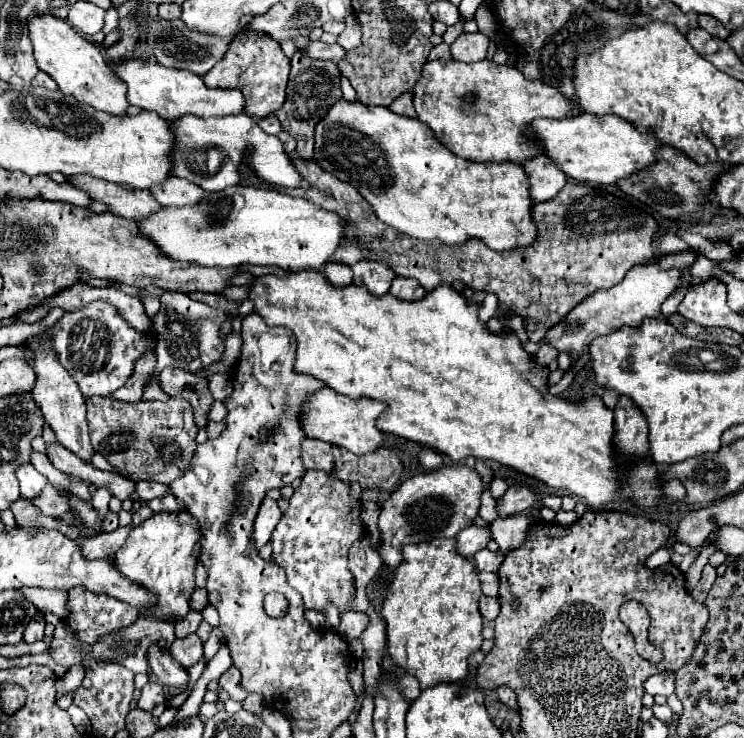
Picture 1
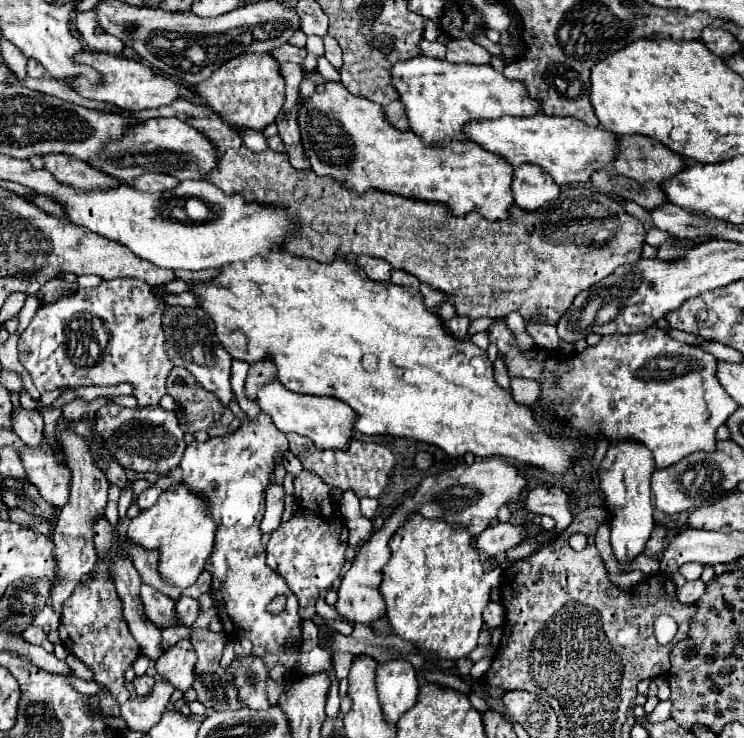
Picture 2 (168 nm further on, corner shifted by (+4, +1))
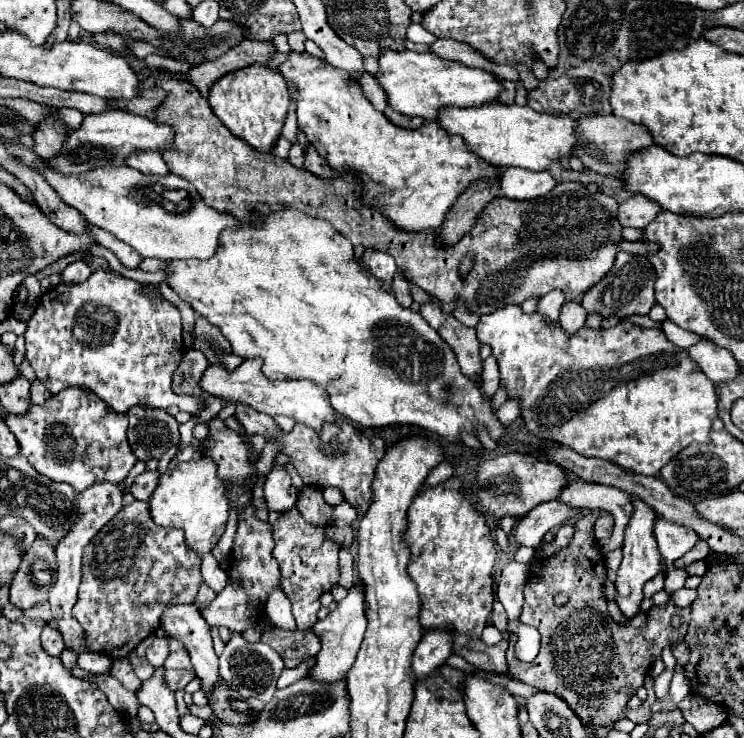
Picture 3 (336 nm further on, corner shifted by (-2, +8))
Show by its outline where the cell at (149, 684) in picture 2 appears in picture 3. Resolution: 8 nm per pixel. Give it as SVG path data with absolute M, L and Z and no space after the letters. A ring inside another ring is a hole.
M132 653L132 655L128 657L128 661L132 663L132 669L134 669L134 673L136 673L136 677L138 677L140 681L146 681L146 679L152 677L154 667L146 661L146 657L140 657L138 653Z

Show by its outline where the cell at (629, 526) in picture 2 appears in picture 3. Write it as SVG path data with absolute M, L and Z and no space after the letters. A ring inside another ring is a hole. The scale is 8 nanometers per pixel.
M634 499L634 503L636 503L636 507L634 507L630 523L626 525L626 535L624 535L624 545L622 545L624 559L622 559L622 565L616 571L616 579L614 579L616 603L618 603L618 607L626 619L632 619L640 613L640 605L644 599L644 591L642 591L644 585L662 571L662 559L660 559L660 553L656 547L656 539L652 535L652 525L656 521L654 509L648 507L640 499Z

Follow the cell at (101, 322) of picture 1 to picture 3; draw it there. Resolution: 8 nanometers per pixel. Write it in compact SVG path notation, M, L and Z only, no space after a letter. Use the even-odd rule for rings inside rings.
M94 271L80 285L60 283L50 291L44 291L40 303L28 323L26 359L30 361L36 377L48 387L52 395L70 385L90 387L100 399L108 403L116 413L128 413L128 407L160 407L170 415L186 411L198 415L206 401L202 395L176 395L170 389L172 375L184 355L180 311L166 299L148 299L140 291L140 283L122 277L114 271Z

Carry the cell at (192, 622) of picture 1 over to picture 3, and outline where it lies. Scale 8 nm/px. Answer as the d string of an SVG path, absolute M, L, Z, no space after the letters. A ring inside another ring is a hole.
M156 637L154 643L146 649L146 659L148 659L154 667L162 667L166 657L168 657L168 639L166 639L166 637Z

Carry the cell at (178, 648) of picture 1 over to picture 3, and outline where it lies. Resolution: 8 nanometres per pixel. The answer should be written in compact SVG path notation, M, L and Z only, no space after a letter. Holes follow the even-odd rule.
M168 639L170 641L170 655L164 663L164 669L192 669L192 663L190 663L190 655L188 651L184 649L184 645L178 641L178 639Z

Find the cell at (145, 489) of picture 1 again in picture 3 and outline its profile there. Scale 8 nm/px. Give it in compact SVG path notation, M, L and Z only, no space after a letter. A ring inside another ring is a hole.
M66 387L58 395L50 397L44 405L32 405L26 415L8 415L6 425L14 433L20 453L38 473L50 477L52 481L70 483L78 493L99 482L122 482L138 461L128 447L128 417L112 411L98 395L86 393L82 387Z

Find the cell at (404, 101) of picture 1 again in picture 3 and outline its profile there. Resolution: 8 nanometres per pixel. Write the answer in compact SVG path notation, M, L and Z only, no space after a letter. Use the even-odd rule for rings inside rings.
M386 107L386 111L384 111L384 115L394 123L394 125L398 125L398 127L404 127L404 129L418 129L422 123L424 123L424 119L416 119L416 117L408 117L408 115L400 115L400 113L396 113L394 109L390 109L390 107Z

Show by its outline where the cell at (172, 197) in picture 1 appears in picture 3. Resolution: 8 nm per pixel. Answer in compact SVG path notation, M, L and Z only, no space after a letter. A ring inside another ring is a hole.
M140 151L140 155L128 155L128 165L146 173L146 175L168 175L168 167L160 153L154 151Z

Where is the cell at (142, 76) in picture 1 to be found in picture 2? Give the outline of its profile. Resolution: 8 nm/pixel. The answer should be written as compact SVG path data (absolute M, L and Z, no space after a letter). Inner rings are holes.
M86 50L82 52L76 62L84 62L94 66L100 74L102 74L102 82L90 84L86 78L74 78L68 82L70 88L74 88L78 94L82 94L84 98L92 98L92 100L102 100L102 102L112 102L116 104L120 110L128 110L128 112L140 112L140 110L148 110L148 108L160 108L160 106L168 106L170 102L174 102L176 98L186 98L192 100L196 94L184 86L174 82L172 78L164 76L164 74L156 74L152 72L152 68L148 68L144 62L140 60L132 60L132 58L124 58L124 56L116 56L116 54L102 54L102 52L94 52L94 50Z

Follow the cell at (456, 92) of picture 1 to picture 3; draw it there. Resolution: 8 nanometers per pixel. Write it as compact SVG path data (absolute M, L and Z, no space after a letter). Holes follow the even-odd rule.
M382 51L374 77L386 93L386 103L394 111L410 117L422 117L428 121L436 121L440 107L478 107L482 103L496 101L498 93L502 91L502 83L498 83L488 71L470 69L454 61L444 61L434 53Z

